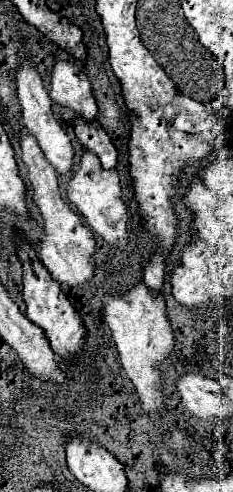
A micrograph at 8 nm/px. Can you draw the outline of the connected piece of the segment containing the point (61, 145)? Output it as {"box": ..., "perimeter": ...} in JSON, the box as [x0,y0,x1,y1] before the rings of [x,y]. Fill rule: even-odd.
{"box":[16,63,74,175],"perimeter":[[[22,63],[22,67],[18,69],[16,75],[16,85],[18,85],[18,101],[22,105],[22,123],[28,129],[28,133],[38,139],[38,145],[46,157],[46,161],[56,169],[58,175],[66,175],[72,171],[72,163],[74,163],[74,149],[72,143],[66,135],[66,131],[60,127],[60,123],[56,121],[54,113],[52,113],[52,101],[48,91],[44,89],[42,77],[36,73],[36,69],[32,67],[32,63]]]}

